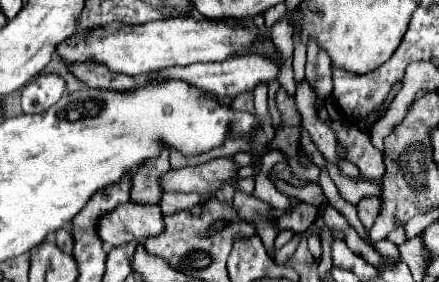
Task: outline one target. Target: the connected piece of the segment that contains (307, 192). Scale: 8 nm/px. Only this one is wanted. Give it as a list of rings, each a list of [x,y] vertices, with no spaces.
[[[278,178],[273,180],[275,187],[285,195],[296,197],[300,201],[311,203],[319,208],[325,199],[323,190],[317,183],[307,183],[302,187],[295,187]]]

